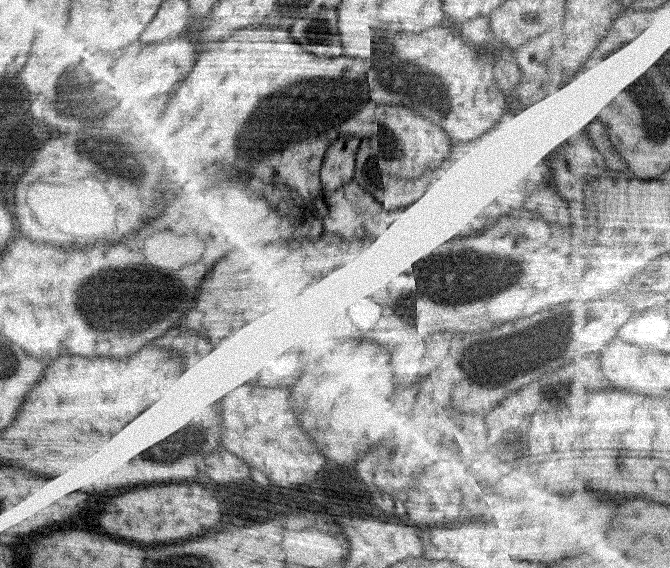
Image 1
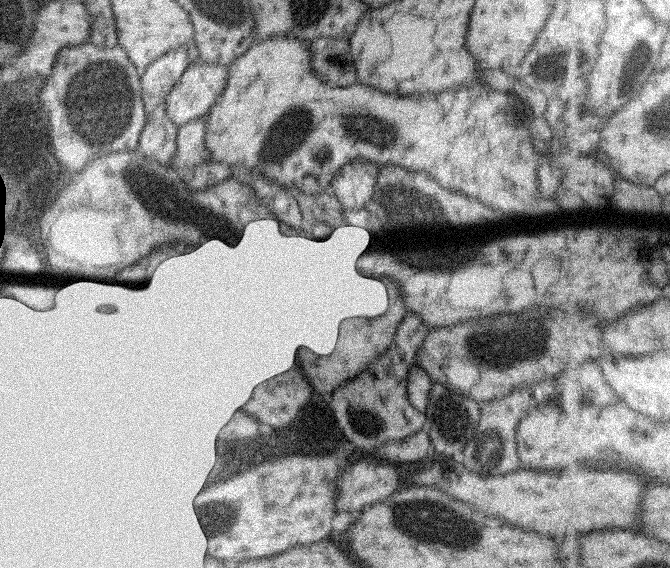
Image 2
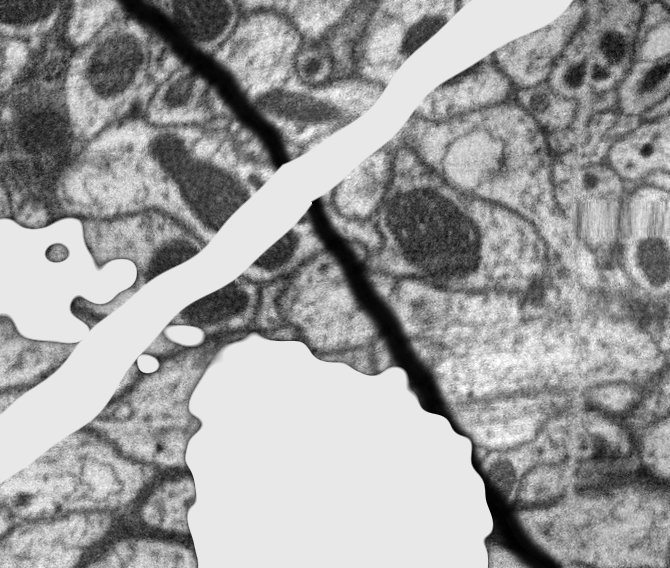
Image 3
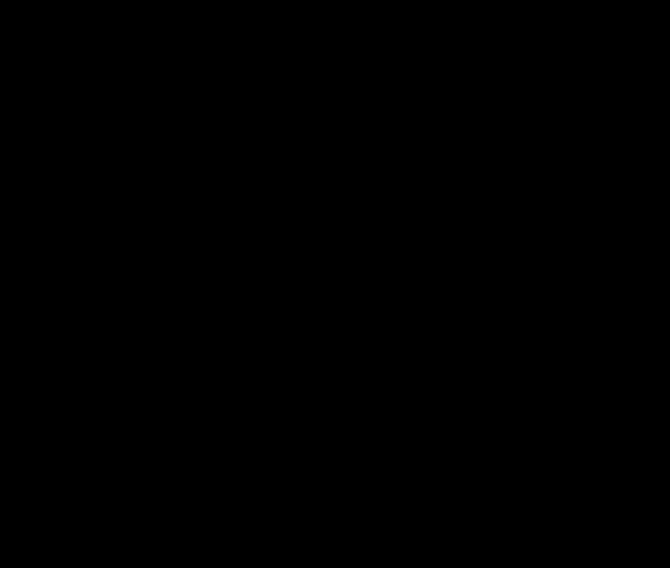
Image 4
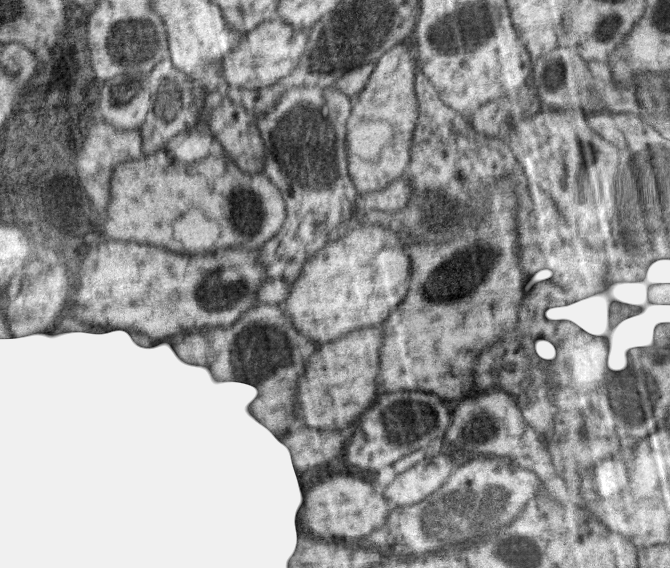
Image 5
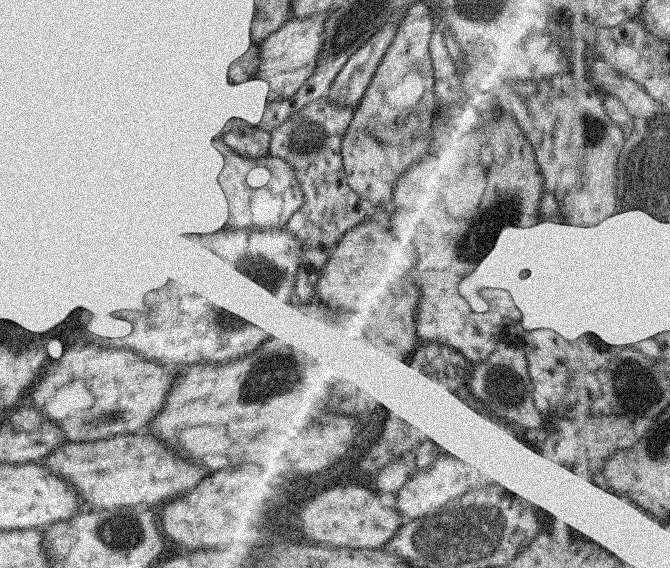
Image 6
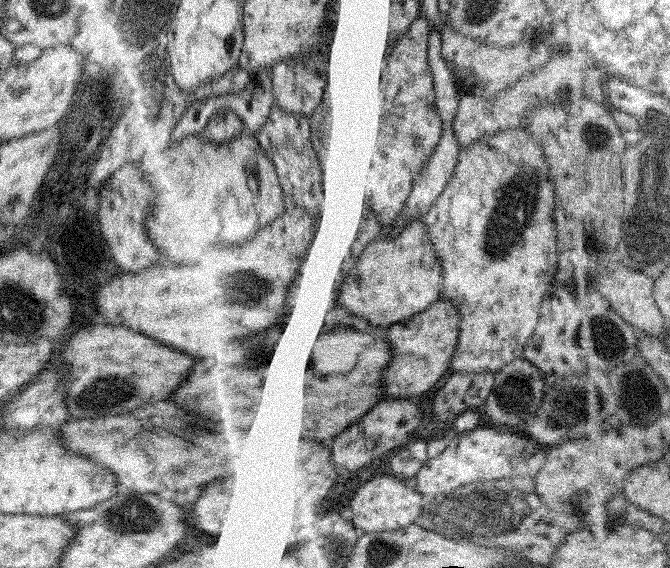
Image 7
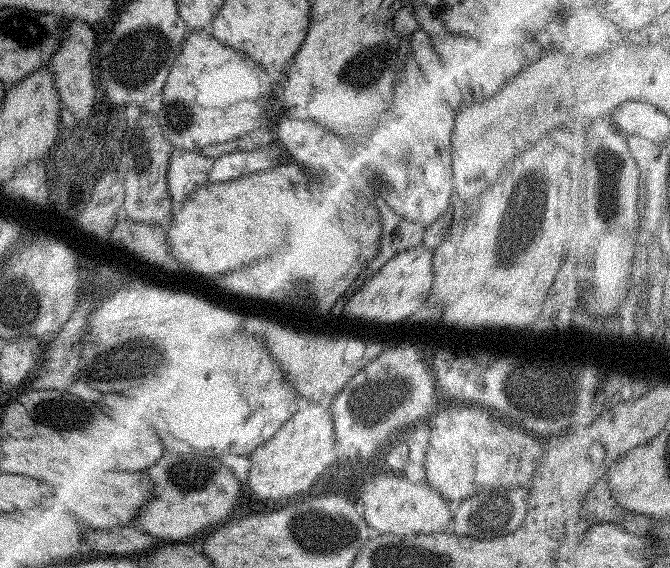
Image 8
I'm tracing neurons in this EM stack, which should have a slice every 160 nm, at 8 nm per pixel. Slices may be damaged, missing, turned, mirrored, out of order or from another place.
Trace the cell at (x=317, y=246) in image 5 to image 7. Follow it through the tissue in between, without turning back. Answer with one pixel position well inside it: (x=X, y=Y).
(x=287, y=141)

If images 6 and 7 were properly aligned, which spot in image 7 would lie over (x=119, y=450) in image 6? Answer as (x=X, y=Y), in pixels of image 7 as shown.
(x=108, y=433)

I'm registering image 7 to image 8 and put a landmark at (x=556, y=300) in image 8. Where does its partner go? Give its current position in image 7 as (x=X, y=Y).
(x=568, y=248)

